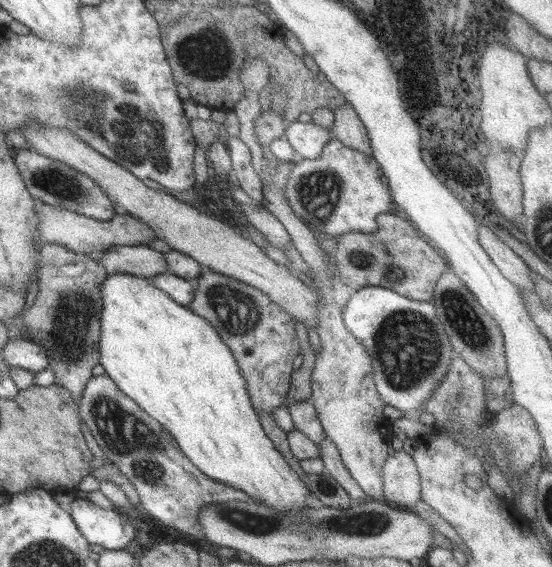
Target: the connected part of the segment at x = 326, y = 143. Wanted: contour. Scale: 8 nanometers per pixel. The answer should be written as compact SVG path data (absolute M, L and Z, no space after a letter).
M313 122L289 123L285 137L301 158L287 178L285 198L313 234L319 231L337 238L350 232L374 233L377 216L394 211L390 189L374 157L345 146L339 139L331 140L332 130Z

